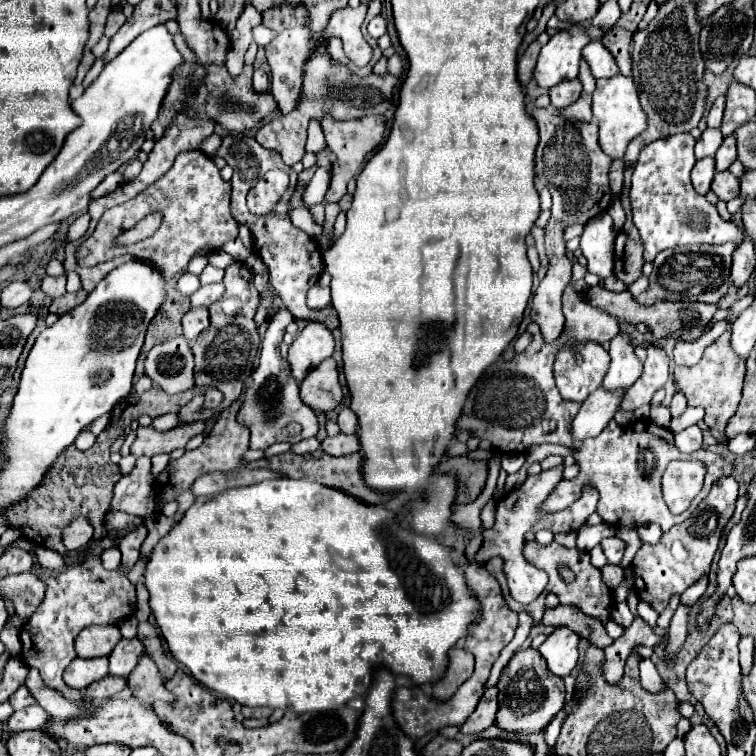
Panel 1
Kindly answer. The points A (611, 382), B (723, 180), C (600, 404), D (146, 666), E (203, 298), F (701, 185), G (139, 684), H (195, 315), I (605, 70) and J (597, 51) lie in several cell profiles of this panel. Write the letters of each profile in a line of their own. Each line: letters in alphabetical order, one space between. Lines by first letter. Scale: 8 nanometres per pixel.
A
B
C
D G
E
F
H
I J

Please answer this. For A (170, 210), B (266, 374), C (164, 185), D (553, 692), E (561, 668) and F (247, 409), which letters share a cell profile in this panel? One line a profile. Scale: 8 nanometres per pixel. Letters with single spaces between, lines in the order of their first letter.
A C
B F
D
E

